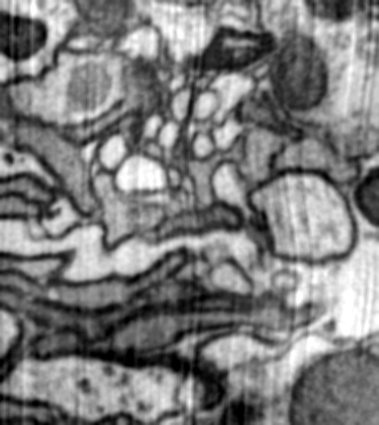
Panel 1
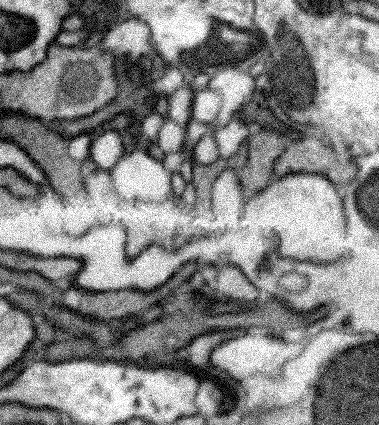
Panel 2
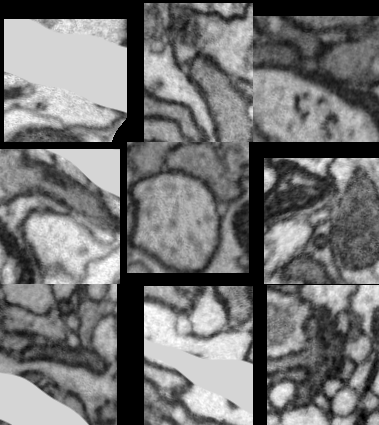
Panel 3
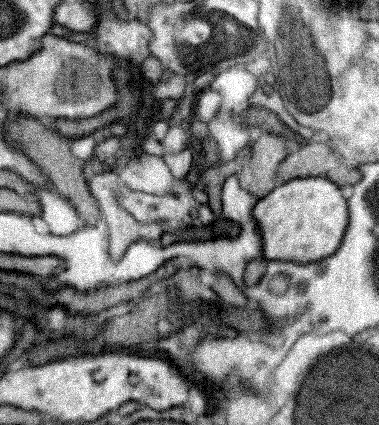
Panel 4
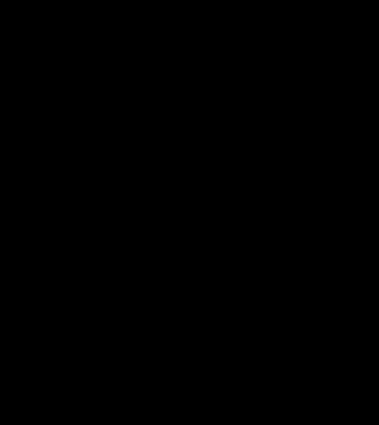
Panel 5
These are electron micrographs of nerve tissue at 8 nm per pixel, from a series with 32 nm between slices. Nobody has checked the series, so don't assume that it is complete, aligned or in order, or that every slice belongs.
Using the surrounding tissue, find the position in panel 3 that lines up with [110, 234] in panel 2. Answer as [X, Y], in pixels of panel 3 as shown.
[239, 335]

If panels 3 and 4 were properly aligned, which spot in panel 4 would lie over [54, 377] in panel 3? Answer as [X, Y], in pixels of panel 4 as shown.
[197, 257]

